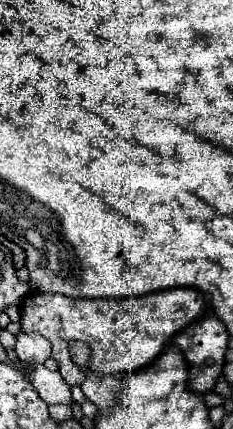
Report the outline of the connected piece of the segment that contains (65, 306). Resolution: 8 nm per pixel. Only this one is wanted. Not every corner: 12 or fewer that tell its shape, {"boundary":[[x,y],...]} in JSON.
{"boundary":[[192,287],[134,299],[30,293],[22,331],[52,343],[68,385],[68,343],[102,375],[146,367],[206,311]]}

